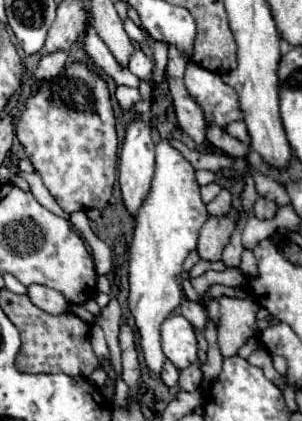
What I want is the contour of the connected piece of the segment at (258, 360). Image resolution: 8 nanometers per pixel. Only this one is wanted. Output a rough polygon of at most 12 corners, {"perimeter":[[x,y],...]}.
{"perimeter":[[266,349],[254,351],[248,363],[260,367],[272,383],[282,387],[272,355]]}

